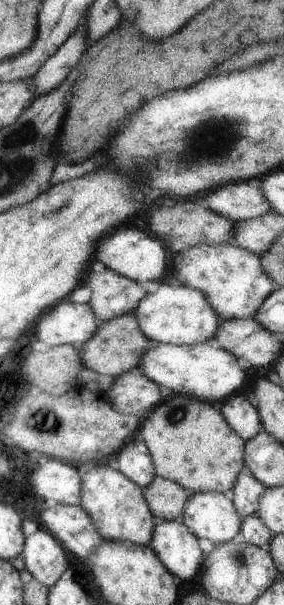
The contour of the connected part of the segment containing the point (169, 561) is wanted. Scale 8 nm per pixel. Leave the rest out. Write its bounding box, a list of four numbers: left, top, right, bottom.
[149,519,204,580]

